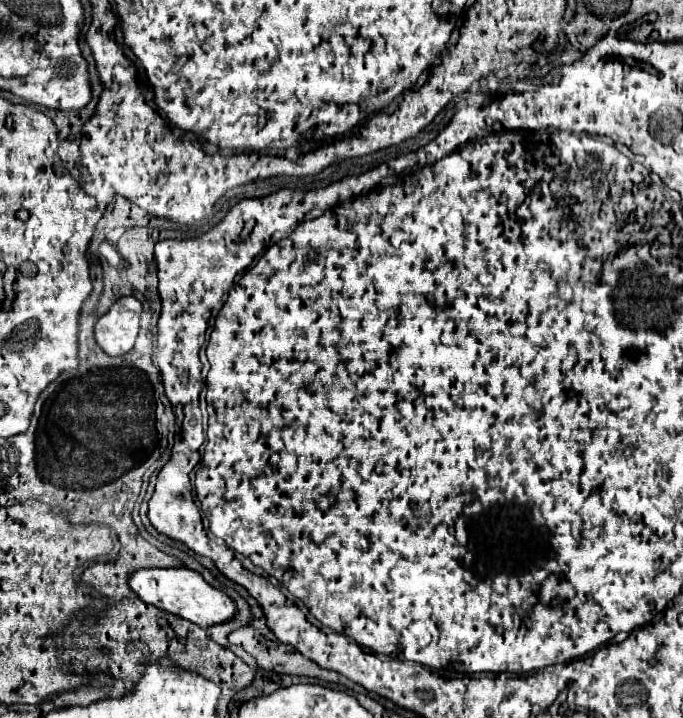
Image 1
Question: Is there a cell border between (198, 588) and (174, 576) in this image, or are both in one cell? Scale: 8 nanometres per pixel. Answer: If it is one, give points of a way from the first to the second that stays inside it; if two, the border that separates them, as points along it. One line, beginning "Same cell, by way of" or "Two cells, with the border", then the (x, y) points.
Same cell, by way of (187, 584)

